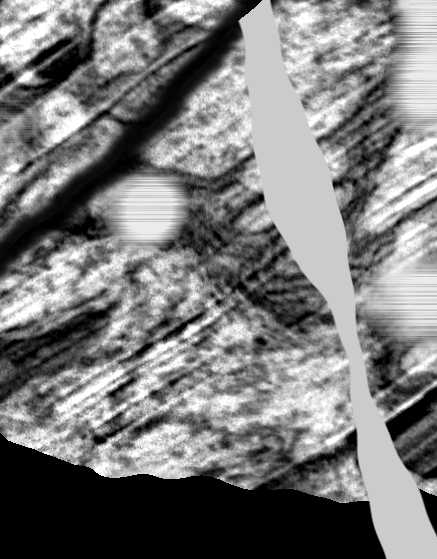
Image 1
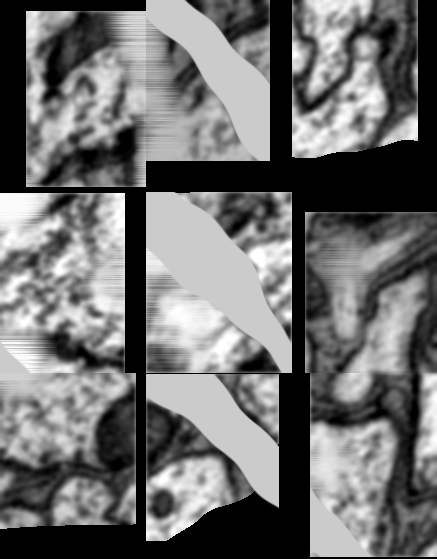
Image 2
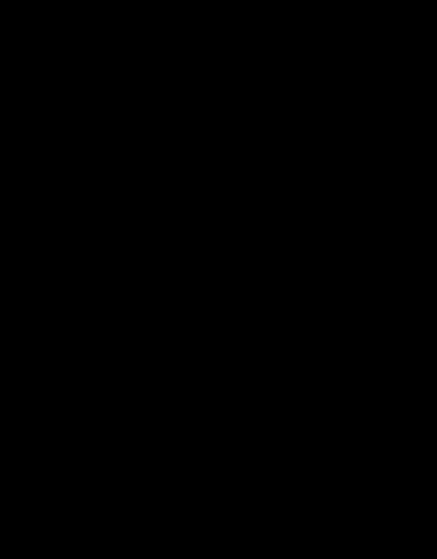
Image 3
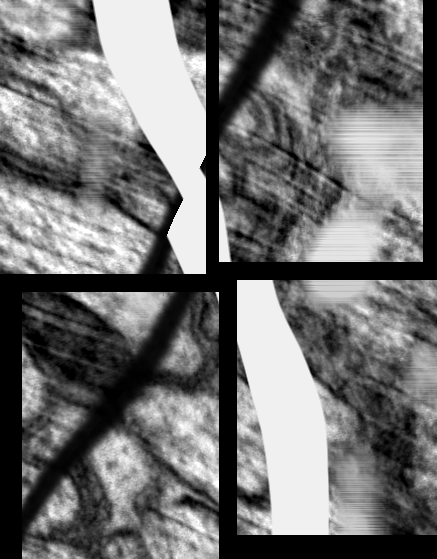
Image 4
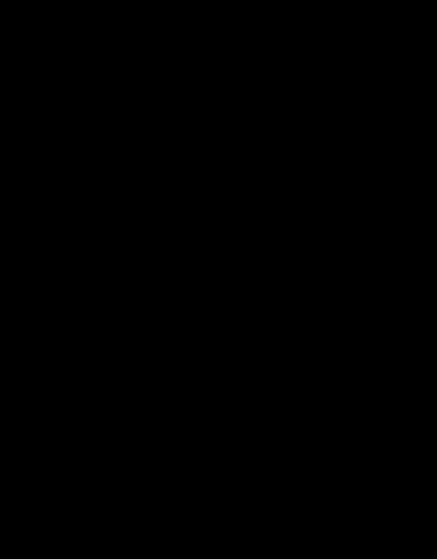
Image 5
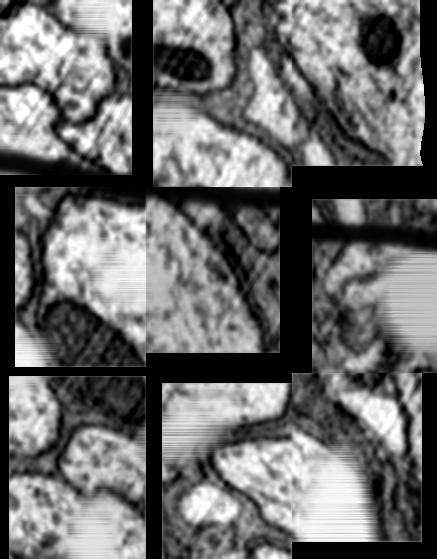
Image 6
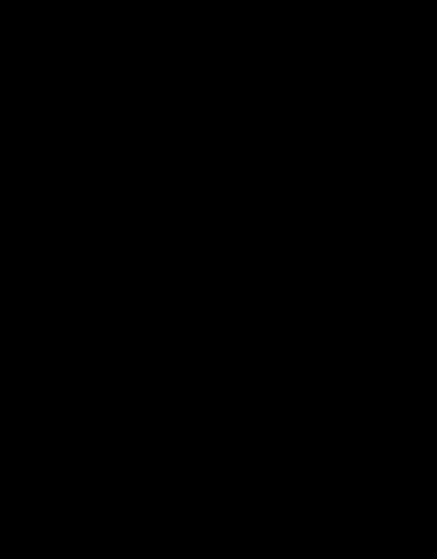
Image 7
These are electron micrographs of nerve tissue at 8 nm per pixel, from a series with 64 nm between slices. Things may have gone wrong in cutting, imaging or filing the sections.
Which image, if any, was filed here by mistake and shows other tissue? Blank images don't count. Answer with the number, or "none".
none

